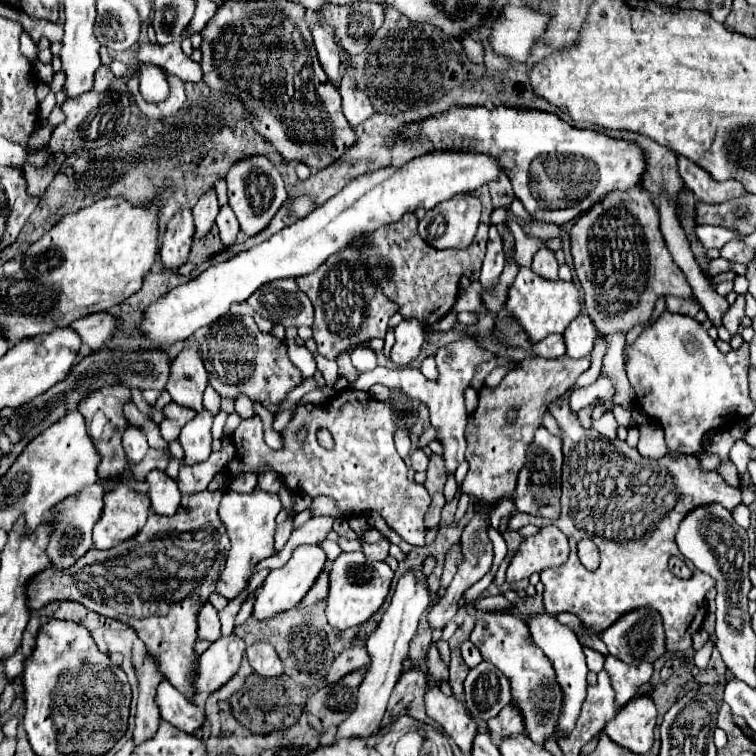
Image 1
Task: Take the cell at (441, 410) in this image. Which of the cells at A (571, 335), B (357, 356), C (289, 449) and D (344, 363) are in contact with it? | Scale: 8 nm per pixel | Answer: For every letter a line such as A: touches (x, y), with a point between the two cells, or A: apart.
A: apart
B: touches (369, 370)
C: touches (405, 394)
D: touches (355, 379)

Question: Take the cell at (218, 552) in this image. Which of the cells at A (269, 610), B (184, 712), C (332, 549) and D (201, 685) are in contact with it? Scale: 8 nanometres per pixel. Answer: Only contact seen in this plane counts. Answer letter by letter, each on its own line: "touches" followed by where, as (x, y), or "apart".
A: apart
B: touches (177, 689)
C: apart
D: touches (193, 678)

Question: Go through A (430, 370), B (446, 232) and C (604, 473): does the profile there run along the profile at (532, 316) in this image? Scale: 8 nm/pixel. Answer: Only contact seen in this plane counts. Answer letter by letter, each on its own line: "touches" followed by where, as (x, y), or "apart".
A: apart
B: apart
C: apart

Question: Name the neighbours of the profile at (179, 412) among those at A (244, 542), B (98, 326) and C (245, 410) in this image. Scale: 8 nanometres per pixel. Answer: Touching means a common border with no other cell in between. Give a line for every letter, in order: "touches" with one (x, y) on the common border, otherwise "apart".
A: apart
B: apart
C: apart

